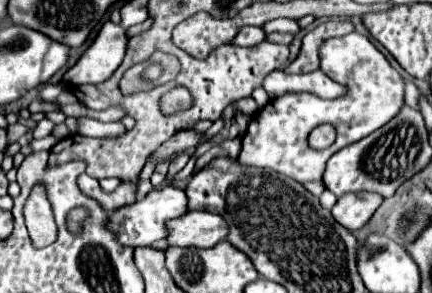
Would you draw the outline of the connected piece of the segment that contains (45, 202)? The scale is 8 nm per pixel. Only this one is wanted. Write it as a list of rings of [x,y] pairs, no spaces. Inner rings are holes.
[[[37,183],[25,203],[25,225],[35,247],[51,245],[57,237],[57,225],[53,219],[51,203],[43,183]]]

